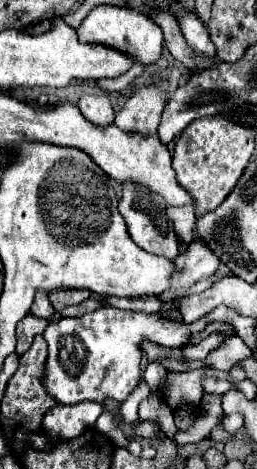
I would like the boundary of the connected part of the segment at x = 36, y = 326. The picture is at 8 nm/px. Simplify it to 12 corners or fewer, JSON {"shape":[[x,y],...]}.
{"shape":[[25,316],[17,324],[17,352],[29,350],[33,338],[43,334],[47,320]]}

